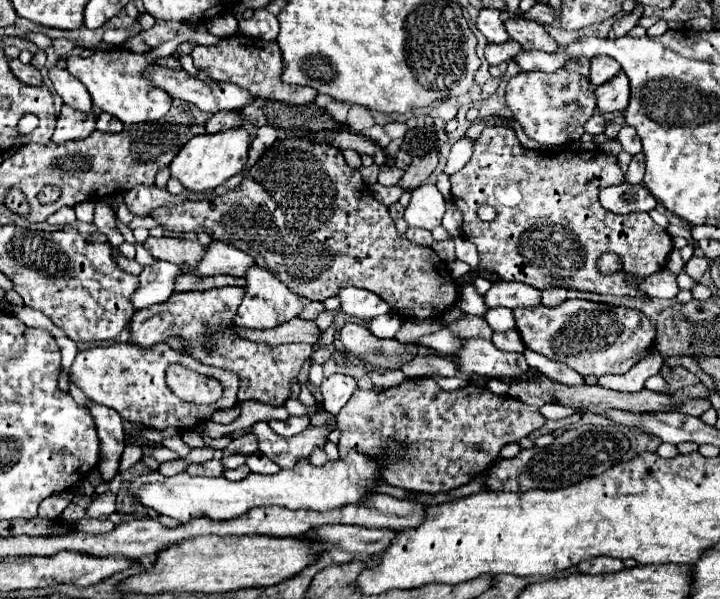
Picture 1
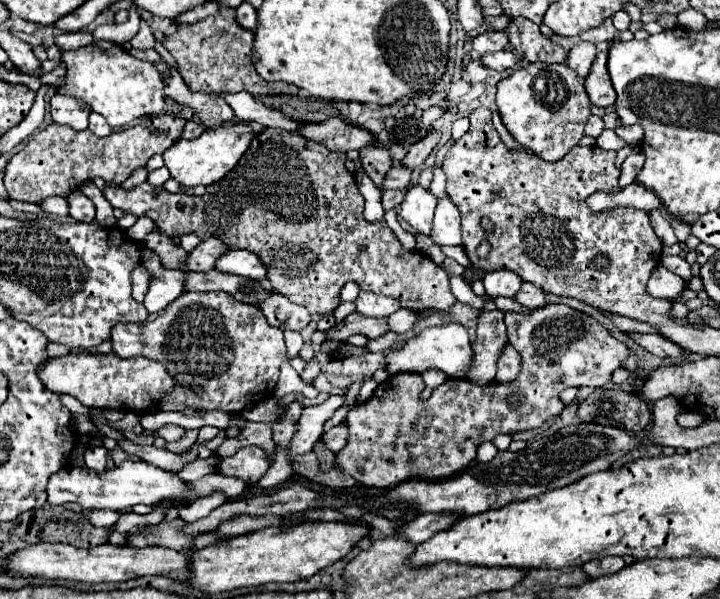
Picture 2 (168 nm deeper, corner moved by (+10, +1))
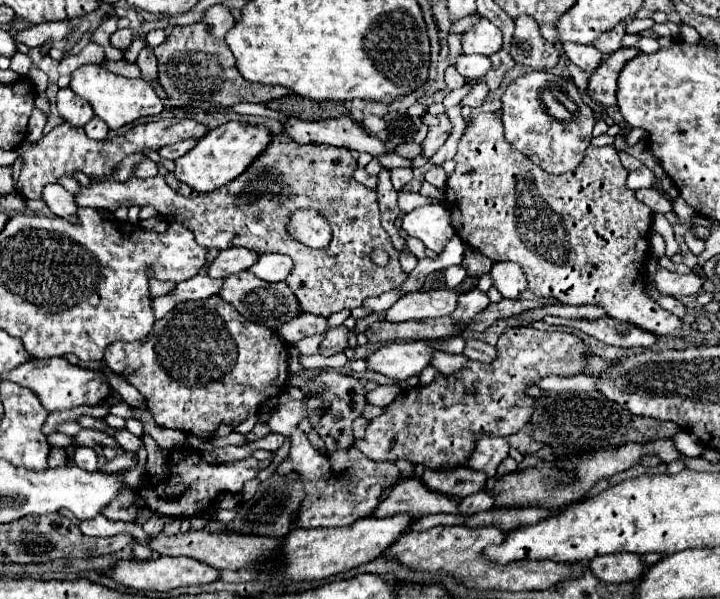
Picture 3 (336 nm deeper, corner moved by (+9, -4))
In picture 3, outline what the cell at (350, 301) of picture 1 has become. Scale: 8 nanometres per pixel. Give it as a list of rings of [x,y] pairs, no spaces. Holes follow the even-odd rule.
[[[449,289],[417,291],[401,297],[391,309],[387,309],[387,321],[411,321],[429,317],[447,317],[457,307],[457,293]]]

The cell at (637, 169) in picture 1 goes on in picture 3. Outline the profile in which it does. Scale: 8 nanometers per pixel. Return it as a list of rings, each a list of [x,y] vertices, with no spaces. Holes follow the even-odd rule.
[[[645,165],[639,167],[639,169],[635,169],[635,171],[631,171],[629,177],[627,177],[627,187],[631,191],[643,189],[643,187],[655,187],[655,183],[657,183],[657,179],[655,179],[653,171],[647,169]]]

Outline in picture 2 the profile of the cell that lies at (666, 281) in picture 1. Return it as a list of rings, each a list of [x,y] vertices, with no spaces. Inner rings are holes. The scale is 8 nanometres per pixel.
[[[656,266],[646,288],[654,298],[674,300],[684,290],[684,280],[680,276],[676,276],[674,272],[666,270],[664,266]]]

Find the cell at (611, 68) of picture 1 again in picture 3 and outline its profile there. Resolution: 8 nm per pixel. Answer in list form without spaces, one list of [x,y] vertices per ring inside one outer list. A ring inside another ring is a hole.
[[[563,43],[563,49],[565,49],[565,55],[575,63],[579,65],[583,71],[589,71],[593,73],[599,63],[603,61],[603,53],[595,47],[595,45],[579,45],[579,43]]]

